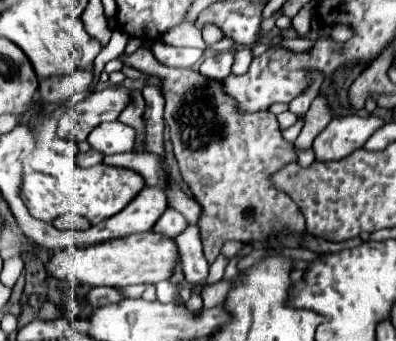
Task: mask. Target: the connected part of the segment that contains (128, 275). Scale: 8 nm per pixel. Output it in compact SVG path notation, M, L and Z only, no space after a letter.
M131 234L117 240L107 240L101 244L91 244L87 248L69 246L55 252L45 264L47 272L57 280L79 282L87 286L131 286L131 284L157 284L171 276L173 264L179 260L179 250L173 240L155 234Z

